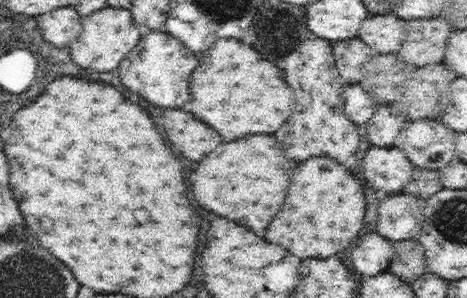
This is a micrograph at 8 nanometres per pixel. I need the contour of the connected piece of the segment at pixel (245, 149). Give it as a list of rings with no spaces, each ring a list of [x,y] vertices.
[[[250,135],[218,145],[210,155],[204,157],[204,161],[198,163],[196,171],[190,175],[190,181],[196,199],[204,209],[248,227],[258,237],[264,237],[266,227],[280,211],[290,185],[290,169],[286,163],[288,159],[274,137]]]

